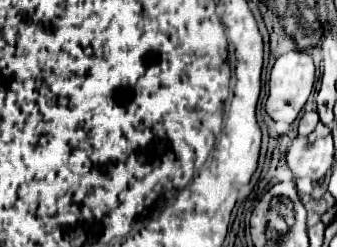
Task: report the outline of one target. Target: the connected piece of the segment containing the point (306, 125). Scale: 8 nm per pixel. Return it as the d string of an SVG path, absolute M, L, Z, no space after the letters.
M314 111L305 112L302 118L299 120L298 134L308 136L315 130L319 121L320 119L316 112Z

